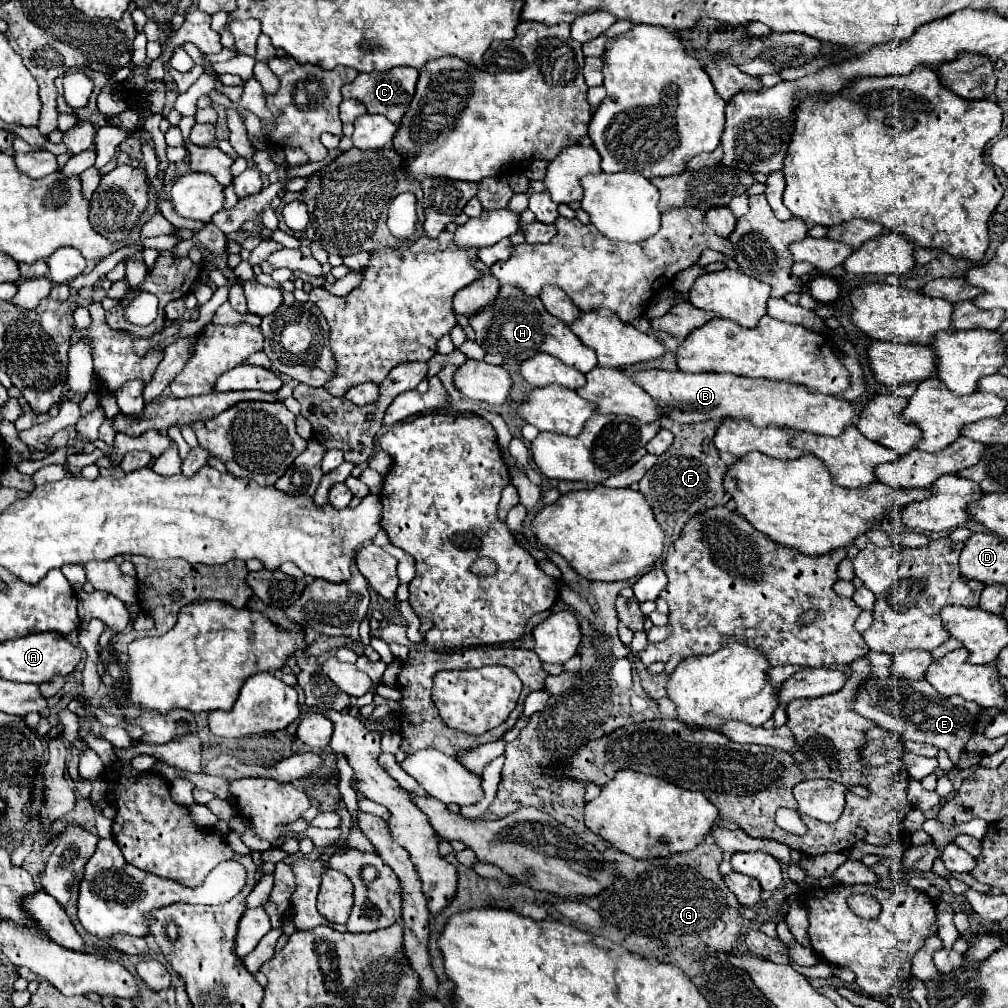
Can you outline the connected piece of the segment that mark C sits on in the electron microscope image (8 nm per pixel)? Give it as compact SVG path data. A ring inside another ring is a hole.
M391 68L385 72L369 72L369 74L359 74L353 82L345 84L341 92L343 92L343 98L355 98L363 102L369 114L383 114L393 124L399 124L401 116L405 114L413 98L417 78L419 78L419 72L415 68Z

